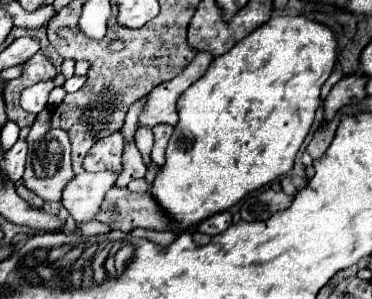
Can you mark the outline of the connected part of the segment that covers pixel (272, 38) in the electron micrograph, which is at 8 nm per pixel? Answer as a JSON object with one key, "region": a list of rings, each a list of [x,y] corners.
{"region":[[[275,16],[243,38],[243,42],[237,42],[227,54],[215,58],[207,72],[177,102],[179,124],[169,140],[165,164],[155,176],[151,190],[159,206],[187,228],[229,210],[249,192],[287,174],[313,124],[321,86],[331,76],[337,56],[337,34],[329,26],[305,16]]]}

